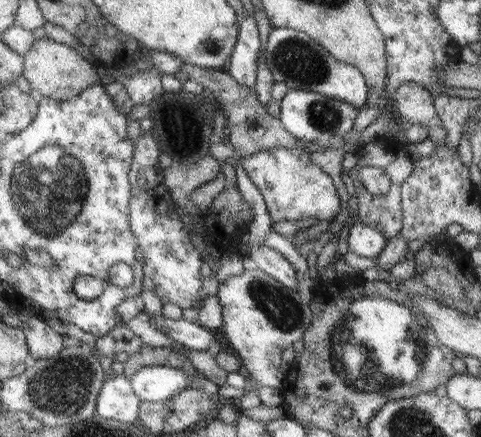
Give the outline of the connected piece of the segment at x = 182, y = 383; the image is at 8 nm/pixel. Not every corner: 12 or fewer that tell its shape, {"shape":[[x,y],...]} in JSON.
{"shape":[[147,367],[130,379],[143,402],[165,402],[190,385],[187,373]]}

